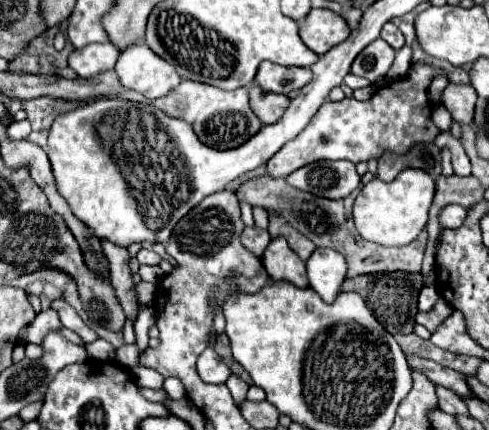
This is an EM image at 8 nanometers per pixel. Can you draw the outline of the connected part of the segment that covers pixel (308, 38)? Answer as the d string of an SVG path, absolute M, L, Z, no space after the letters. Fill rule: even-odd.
M312 9L306 15L306 19L300 21L300 39L316 55L330 51L334 45L342 43L348 35L350 29L344 17L328 9Z

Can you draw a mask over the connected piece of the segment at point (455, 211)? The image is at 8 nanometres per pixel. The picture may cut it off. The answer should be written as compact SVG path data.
M446 205L446 209L442 209L440 213L440 225L442 229L456 229L464 223L466 219L466 209L460 205Z

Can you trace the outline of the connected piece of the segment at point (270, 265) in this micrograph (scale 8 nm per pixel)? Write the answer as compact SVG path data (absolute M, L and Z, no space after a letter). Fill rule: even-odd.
M282 237L270 241L270 245L264 251L262 265L268 271L272 281L286 279L296 287L308 287L306 263L300 261L300 257L288 247L288 243Z

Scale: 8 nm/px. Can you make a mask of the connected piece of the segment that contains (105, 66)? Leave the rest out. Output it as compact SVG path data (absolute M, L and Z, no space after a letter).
M92 43L92 45L86 45L82 49L74 49L70 53L70 57L68 57L68 65L78 73L78 77L92 77L94 73L102 73L102 71L108 71L108 69L114 69L118 53L120 51L112 43Z

